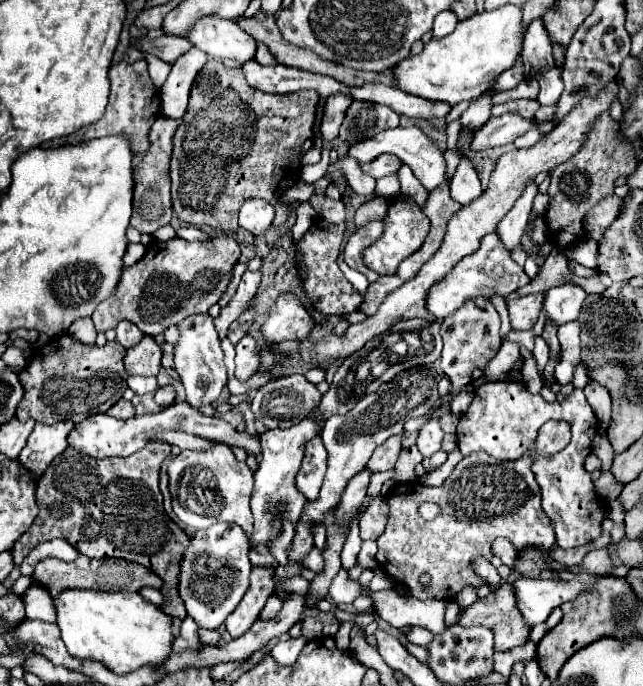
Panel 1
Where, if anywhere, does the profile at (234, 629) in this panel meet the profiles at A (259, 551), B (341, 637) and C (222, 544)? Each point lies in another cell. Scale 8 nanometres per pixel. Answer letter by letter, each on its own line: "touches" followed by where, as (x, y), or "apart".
A: touches (264, 567)
B: apart
C: touches (242, 597)

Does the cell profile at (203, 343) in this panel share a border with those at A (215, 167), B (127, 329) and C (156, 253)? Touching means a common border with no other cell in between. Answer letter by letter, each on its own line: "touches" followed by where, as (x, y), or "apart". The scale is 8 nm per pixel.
A: apart
B: apart
C: touches (190, 315)

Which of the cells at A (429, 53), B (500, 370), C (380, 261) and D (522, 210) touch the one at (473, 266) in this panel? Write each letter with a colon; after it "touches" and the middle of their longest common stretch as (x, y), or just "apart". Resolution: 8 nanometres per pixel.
A: apart
B: apart
C: apart
D: touches (501, 243)

